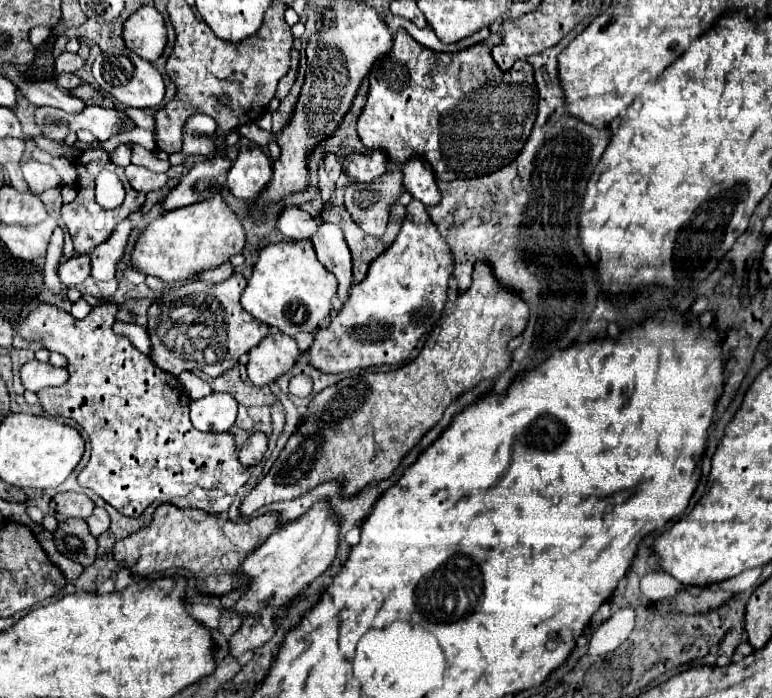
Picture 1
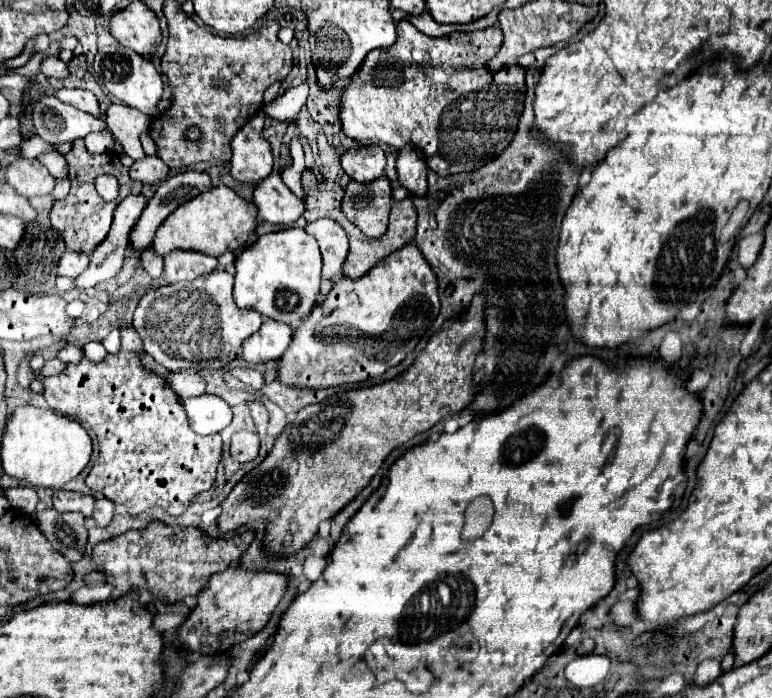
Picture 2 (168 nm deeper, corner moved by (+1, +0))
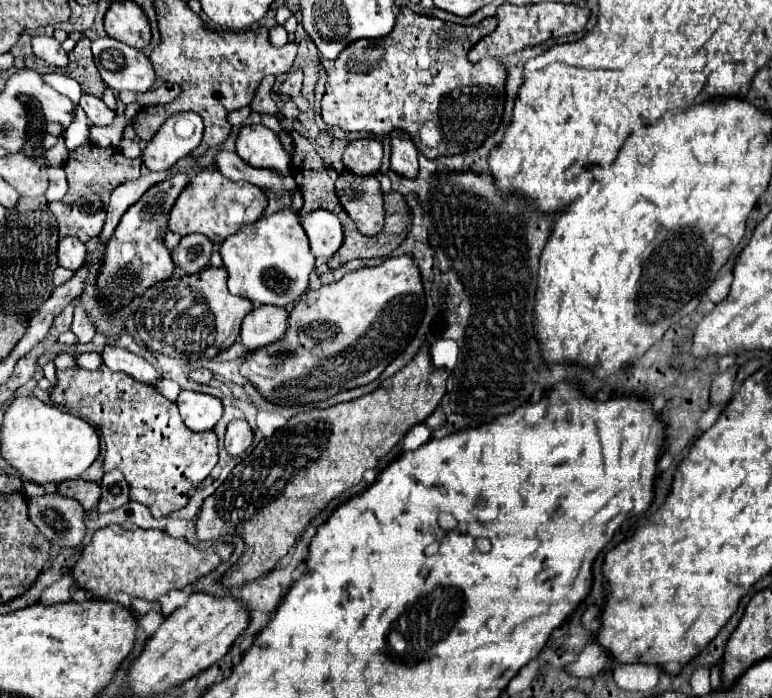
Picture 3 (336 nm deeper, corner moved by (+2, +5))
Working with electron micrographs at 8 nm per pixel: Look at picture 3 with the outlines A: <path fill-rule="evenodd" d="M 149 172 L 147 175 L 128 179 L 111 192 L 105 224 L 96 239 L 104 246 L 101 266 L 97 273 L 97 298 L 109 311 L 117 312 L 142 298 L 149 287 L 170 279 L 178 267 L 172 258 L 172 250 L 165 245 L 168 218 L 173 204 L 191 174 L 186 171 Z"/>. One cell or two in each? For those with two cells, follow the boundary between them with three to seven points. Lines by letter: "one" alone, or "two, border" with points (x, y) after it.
A: two, border (173, 172), (167, 178), (153, 184), (120, 217), (104, 246)

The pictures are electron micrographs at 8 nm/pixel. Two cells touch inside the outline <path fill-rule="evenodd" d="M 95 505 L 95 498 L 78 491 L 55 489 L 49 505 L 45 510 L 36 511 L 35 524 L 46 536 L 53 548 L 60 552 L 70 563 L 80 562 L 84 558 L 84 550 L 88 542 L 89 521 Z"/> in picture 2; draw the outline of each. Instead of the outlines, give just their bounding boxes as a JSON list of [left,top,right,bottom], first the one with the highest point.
[[49,489,95,521],[35,505,89,563]]

